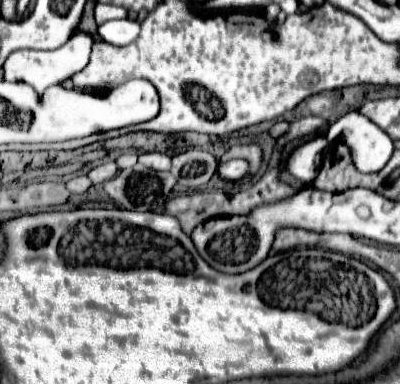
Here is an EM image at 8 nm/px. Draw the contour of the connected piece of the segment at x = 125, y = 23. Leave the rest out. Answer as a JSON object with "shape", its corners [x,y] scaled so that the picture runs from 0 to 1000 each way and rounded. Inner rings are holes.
{"shape":[[[330,49],[265,55],[260,65],[245,70],[250,102],[280,117],[320,117],[345,96],[345,86],[350,86],[350,65]]]}

